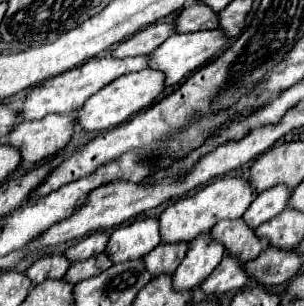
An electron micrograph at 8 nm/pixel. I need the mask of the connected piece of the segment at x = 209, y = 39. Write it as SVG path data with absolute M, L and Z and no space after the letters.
M211 29L211 31L195 31L195 33L175 33L171 37L167 37L149 57L149 69L157 69L165 75L165 85L171 87L175 83L185 81L191 73L195 73L195 69L199 69L201 65L205 65L207 61L211 61L211 57L215 57L219 51L223 51L227 47L229 39L223 35L221 29Z

